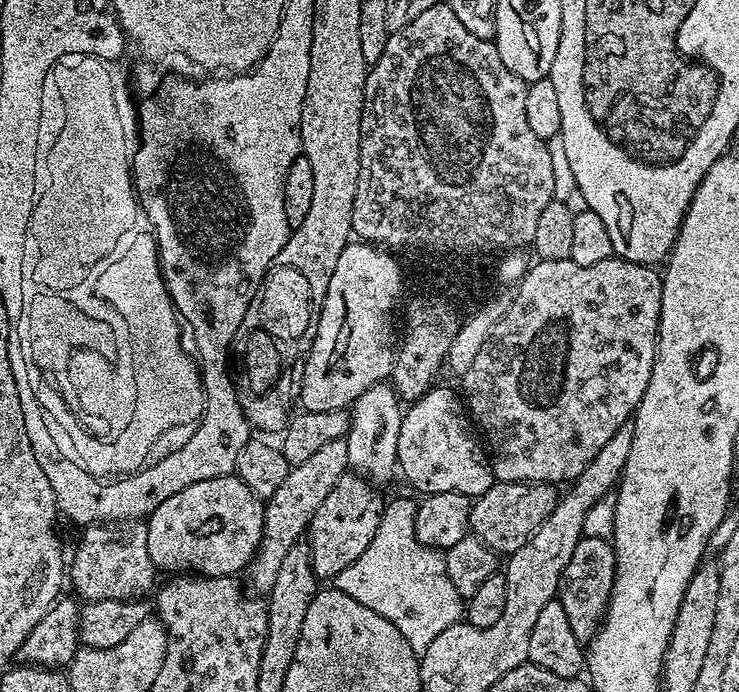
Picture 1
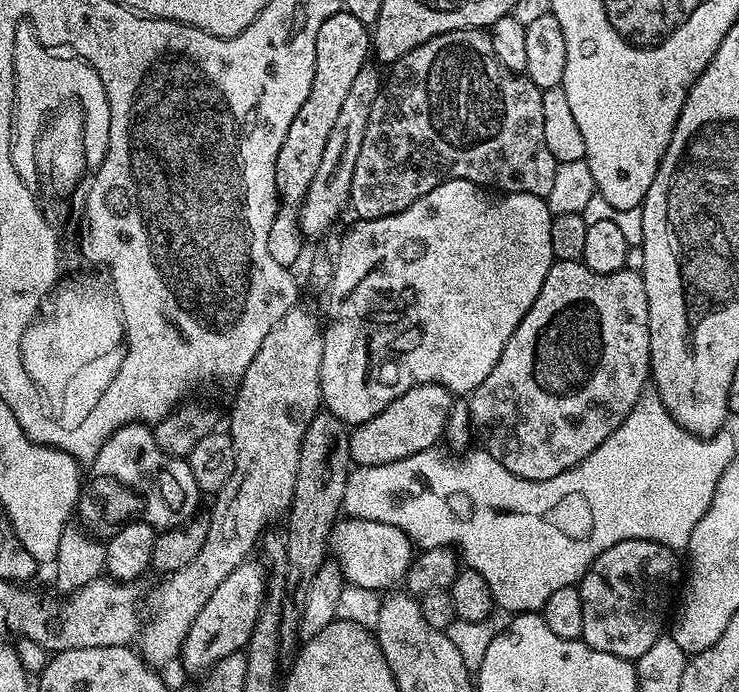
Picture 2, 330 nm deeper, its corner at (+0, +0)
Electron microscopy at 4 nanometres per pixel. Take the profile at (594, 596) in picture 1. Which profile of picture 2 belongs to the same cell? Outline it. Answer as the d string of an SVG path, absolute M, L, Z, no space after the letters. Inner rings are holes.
M623 540L614 546L610 546L610 550L606 550L602 554L598 554L596 561L586 570L586 574L579 582L580 597L582 598L582 639L594 650L602 650L606 654L614 654L623 660L637 661L642 654L646 654L646 650L650 650L650 646L654 646L654 642L665 631L668 616L668 599L672 596L672 583L676 580L676 575L681 575L682 564L676 561L677 553L653 540Z

